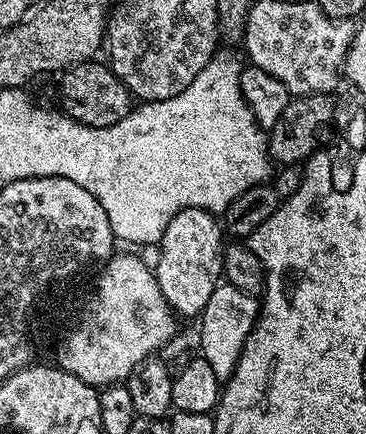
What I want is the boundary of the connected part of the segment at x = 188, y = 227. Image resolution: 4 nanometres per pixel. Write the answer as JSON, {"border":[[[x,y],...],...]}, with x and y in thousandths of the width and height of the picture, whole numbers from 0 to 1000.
{"border":[[[503,482],[478,495],[478,505],[467,505],[467,514],[456,514],[456,532],[445,532],[434,558],[440,585],[423,627],[434,671],[445,671],[445,689],[486,733],[546,733],[555,707],[566,707],[566,689],[577,689],[577,671],[607,654],[604,546],[607,512],[563,482]]]}

